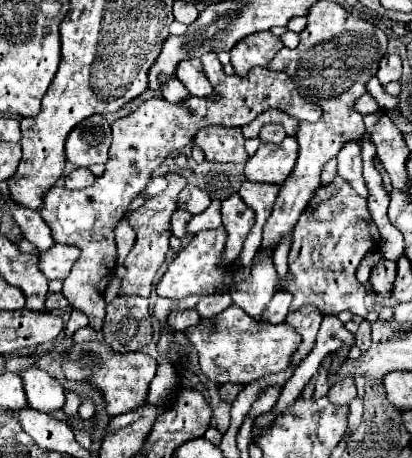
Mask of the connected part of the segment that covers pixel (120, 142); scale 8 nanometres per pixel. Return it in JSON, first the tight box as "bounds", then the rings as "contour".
{"bounds":[40,53,322,331],"contour":[[[204,53],[200,58],[206,69],[206,77],[214,87],[218,99],[200,99],[190,95],[184,103],[168,103],[164,97],[150,97],[130,115],[112,123],[110,159],[102,177],[94,185],[70,191],[66,187],[52,187],[40,207],[40,215],[52,231],[56,243],[68,243],[80,247],[80,257],[74,263],[70,275],[64,279],[62,293],[68,303],[88,315],[88,325],[94,331],[102,331],[104,325],[104,289],[114,277],[116,269],[116,241],[114,227],[126,215],[130,201],[140,195],[152,171],[160,167],[172,153],[180,153],[202,127],[244,127],[268,109],[280,109],[298,121],[318,121],[322,109],[300,97],[290,75],[282,71],[270,71],[268,67],[254,67],[246,77],[226,75],[216,53]]]}

